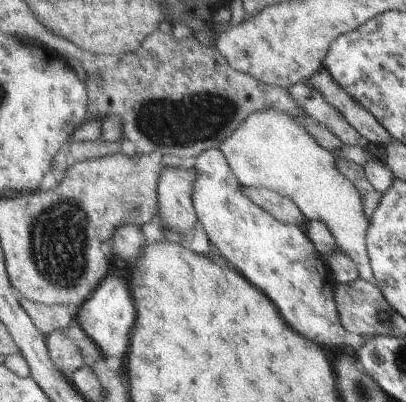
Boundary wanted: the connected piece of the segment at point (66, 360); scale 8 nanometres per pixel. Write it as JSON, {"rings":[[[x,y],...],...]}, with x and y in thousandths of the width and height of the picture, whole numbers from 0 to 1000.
{"rings":[[[163,821],[138,823],[118,843],[128,893],[163,938],[180,940],[182,928],[214,908],[192,853],[163,833]]]}

